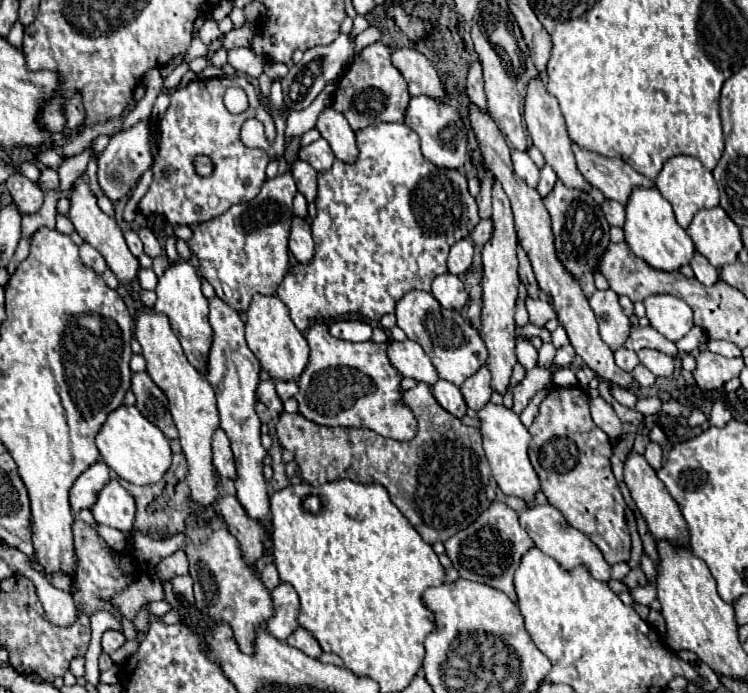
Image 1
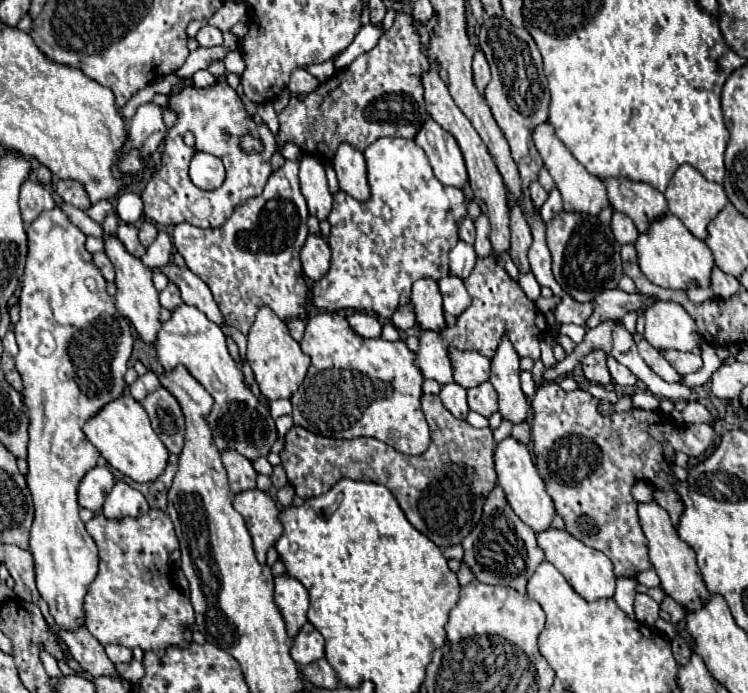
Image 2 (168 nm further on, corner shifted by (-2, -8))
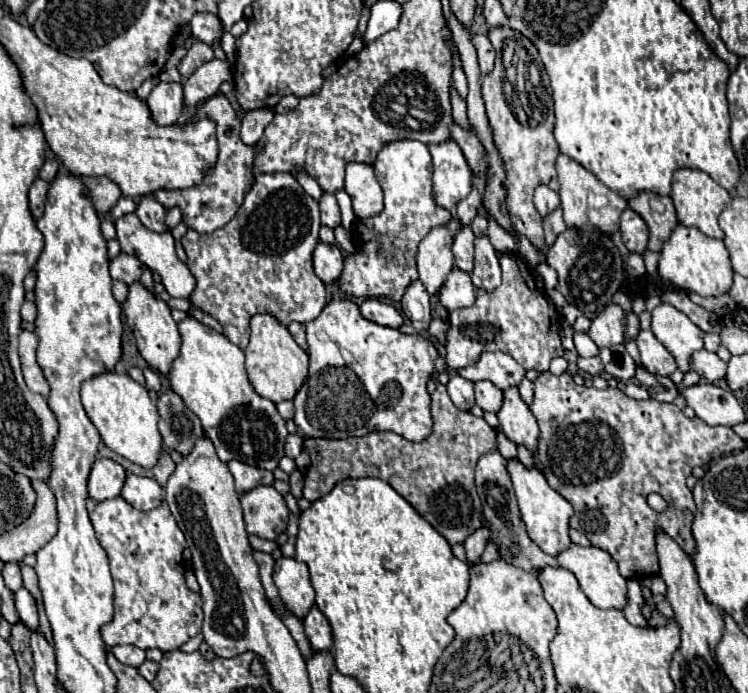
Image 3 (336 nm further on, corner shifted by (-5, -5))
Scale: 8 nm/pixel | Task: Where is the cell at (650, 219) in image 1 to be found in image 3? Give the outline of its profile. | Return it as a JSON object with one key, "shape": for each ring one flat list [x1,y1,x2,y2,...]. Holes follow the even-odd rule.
{"shape":[[678,224,666,244,660,250,658,274,682,290,696,292,700,296,720,296,726,294,732,286,732,266,728,250,722,240,704,236,698,228]]}

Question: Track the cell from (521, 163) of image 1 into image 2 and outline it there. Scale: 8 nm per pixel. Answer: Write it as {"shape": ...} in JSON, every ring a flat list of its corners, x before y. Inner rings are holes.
{"shape":[[539,181,531,183,531,189,529,189,529,191,531,191,531,199,533,199,533,203,535,203,535,207,537,207,537,209,539,209,539,207,547,201,547,197,549,197,549,195,547,195,547,191,539,185]]}

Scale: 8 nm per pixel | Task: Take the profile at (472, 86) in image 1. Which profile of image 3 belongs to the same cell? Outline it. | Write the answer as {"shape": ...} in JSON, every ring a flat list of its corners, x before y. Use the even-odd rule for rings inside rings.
{"shape":[[476,34,474,36,474,48,478,52,478,64,480,64,480,74,486,76,494,70,494,48,490,44,490,40,486,36,480,36]]}

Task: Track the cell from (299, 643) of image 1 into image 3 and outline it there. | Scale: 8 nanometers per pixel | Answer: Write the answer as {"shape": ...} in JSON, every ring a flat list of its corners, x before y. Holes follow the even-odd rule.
{"shape":[[312,608,306,614,306,618,302,620,302,624,304,624,304,630,306,630,306,636,308,636,308,642,310,642,312,650,328,652,332,648,330,624,328,624,326,616,318,608]]}

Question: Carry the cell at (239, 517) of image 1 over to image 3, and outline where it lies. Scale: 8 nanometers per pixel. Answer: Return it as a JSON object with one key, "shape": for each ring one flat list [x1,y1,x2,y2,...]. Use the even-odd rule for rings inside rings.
{"shape":[[256,486,240,496,244,510,246,530,264,540,274,540,278,534,286,532,288,526,288,506,272,486]]}

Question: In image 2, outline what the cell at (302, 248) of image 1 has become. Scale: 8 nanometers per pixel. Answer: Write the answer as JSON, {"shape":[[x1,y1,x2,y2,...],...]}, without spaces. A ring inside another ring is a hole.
{"shape":[[309,235,307,243,301,249,301,263,303,263,303,273,309,279,319,281,321,277,325,277,325,273,331,267,331,249,327,241,323,237]]}

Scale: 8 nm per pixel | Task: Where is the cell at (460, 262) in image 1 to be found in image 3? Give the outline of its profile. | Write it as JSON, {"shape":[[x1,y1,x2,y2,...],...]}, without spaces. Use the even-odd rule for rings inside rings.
{"shape":[[460,228,454,236,452,254,456,258,456,266,464,272,474,270,474,232,470,228]]}

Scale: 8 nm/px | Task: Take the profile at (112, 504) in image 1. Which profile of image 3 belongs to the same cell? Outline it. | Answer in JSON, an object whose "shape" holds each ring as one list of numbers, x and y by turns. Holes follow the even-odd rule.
{"shape":[[128,476,120,496,138,510,152,510,162,502,162,488,156,480,142,476]]}

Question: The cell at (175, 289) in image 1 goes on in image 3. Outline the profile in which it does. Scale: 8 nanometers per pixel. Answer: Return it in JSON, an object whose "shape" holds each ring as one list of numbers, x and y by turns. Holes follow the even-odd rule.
{"shape":[[188,316,182,322,178,322,178,330,182,336,182,346,180,346,180,354,170,364,168,380,170,380,172,390,176,394,180,394,182,400,188,404,188,408,200,418,202,428,204,428,206,436,212,440,220,460,228,462,228,460,236,458,250,466,274,470,278,466,278,460,284,456,284,440,288,436,288,430,286,430,284,418,278,414,274,402,270,402,254,392,254,388,246,376,244,352,236,344,232,344,224,334,208,328,194,316]]}

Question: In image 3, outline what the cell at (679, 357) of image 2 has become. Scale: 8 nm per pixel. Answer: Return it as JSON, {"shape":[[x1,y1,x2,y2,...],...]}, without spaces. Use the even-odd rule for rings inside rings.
{"shape":[[708,350,694,352,690,356,690,368,710,382,722,380,726,374,726,364,714,352,708,352]]}

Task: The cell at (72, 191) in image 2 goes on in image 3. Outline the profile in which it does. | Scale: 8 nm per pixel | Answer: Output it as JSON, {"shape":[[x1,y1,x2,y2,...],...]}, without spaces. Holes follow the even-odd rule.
{"shape":[[80,176,84,188,90,192,90,202,94,204,94,210,102,216,110,212,110,208,116,204,116,200,122,196,118,184,104,176]]}

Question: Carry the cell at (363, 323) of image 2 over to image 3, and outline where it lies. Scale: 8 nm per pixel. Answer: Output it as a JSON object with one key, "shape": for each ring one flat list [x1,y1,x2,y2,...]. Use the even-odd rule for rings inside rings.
{"shape":[[376,298,362,302,360,312,362,312,362,316,366,316,366,320,388,326,388,328,398,328,404,322,404,316,392,304,386,304]]}

